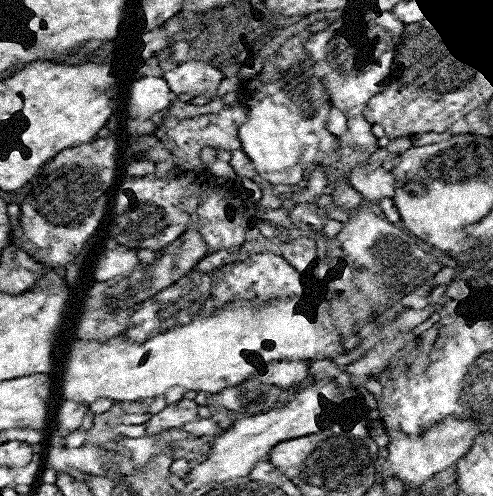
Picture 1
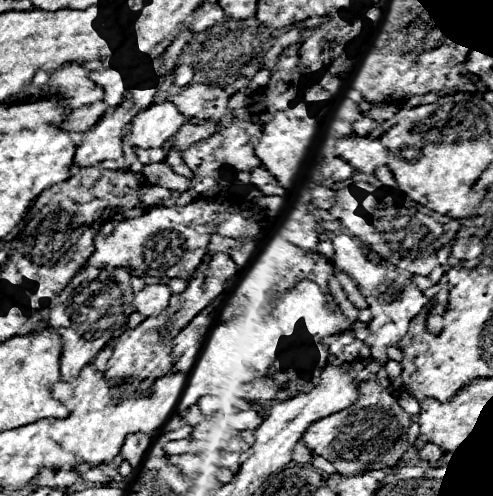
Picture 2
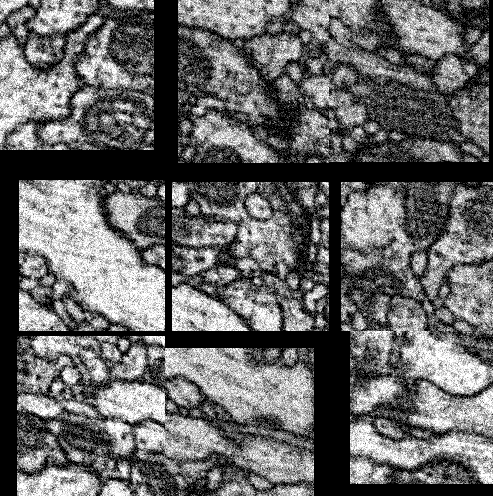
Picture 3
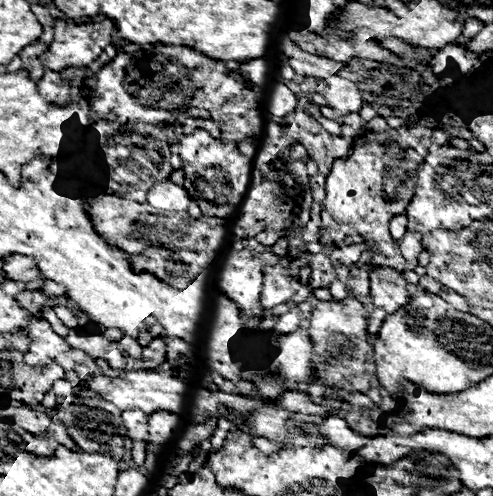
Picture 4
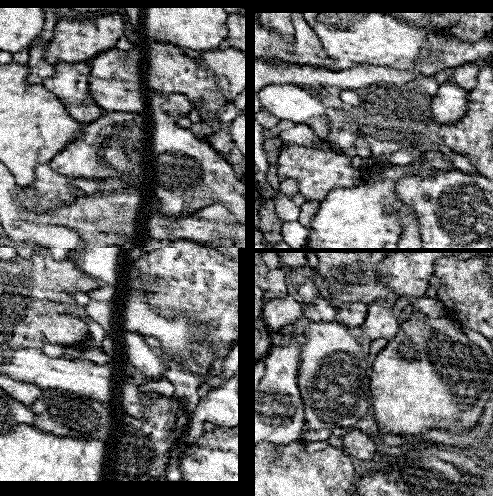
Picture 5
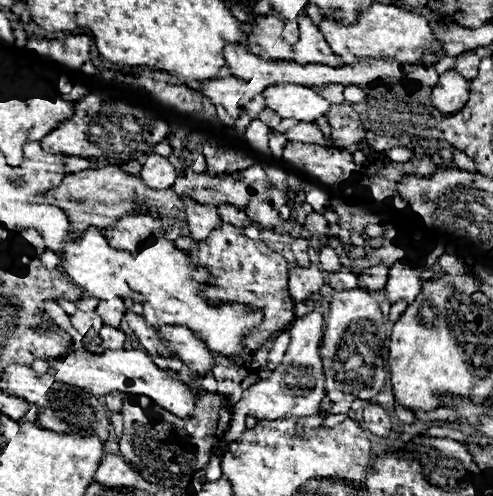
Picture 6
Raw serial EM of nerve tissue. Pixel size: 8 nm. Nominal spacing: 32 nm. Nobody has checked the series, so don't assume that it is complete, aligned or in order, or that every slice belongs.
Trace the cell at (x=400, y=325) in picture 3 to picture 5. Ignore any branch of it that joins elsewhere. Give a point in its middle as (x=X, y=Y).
(x=379, y=326)

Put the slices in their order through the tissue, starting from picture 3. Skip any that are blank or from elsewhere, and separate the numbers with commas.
3, 4, 1, 2, 6, 5

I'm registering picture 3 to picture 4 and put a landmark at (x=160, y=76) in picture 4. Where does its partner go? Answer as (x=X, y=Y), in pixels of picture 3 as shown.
(x=147, y=44)

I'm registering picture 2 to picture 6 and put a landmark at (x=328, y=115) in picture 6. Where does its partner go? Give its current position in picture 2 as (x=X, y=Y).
(x=184, y=110)

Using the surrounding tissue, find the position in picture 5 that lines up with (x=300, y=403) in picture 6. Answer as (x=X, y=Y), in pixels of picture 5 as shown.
(x=278, y=431)

